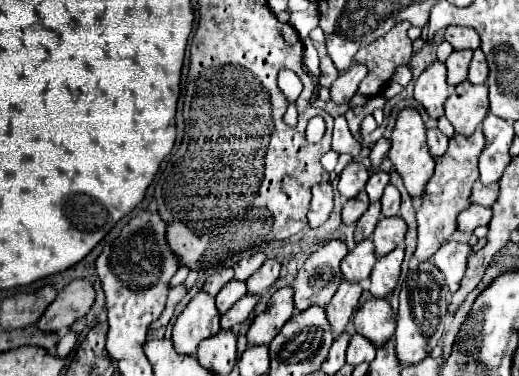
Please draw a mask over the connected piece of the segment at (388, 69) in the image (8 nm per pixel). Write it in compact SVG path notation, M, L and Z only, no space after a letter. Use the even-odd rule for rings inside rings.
M400 22L386 36L356 52L354 60L368 68L368 76L362 80L358 94L364 94L368 98L378 96L392 78L396 66L410 62L414 48L412 40L406 34L408 28L410 22Z

